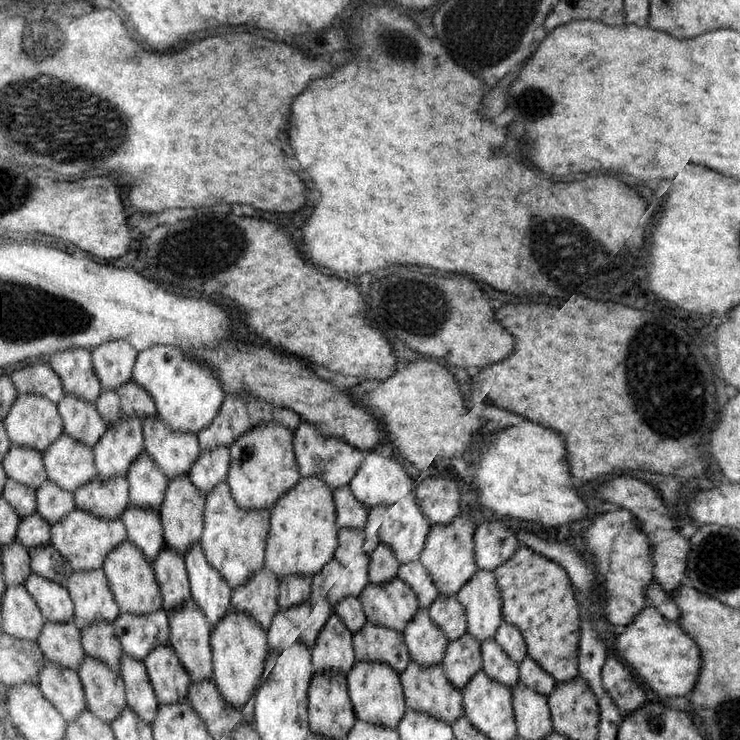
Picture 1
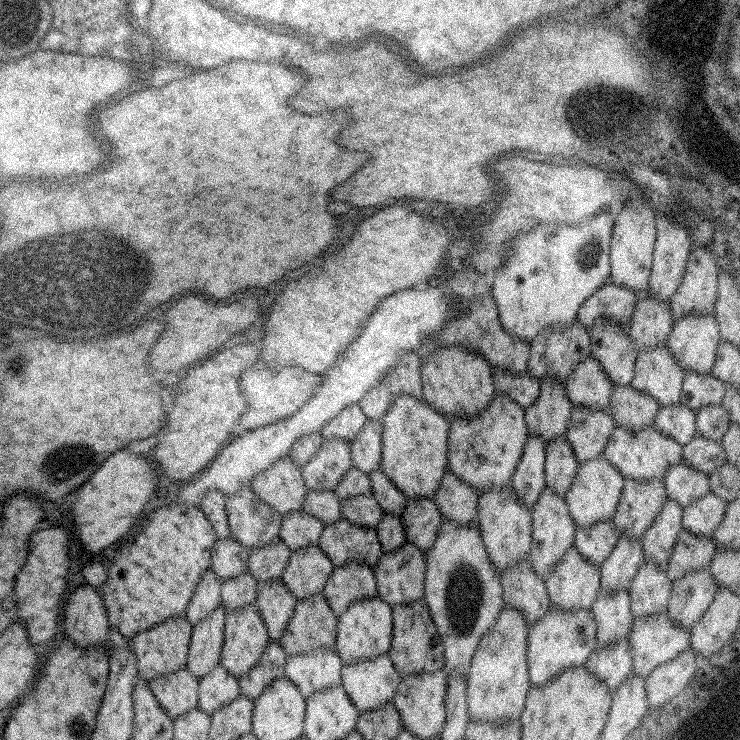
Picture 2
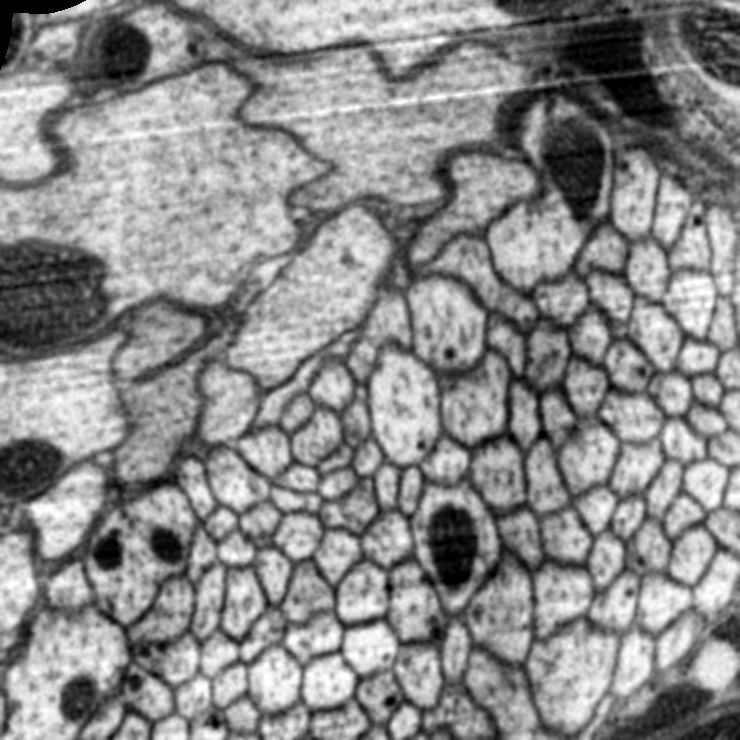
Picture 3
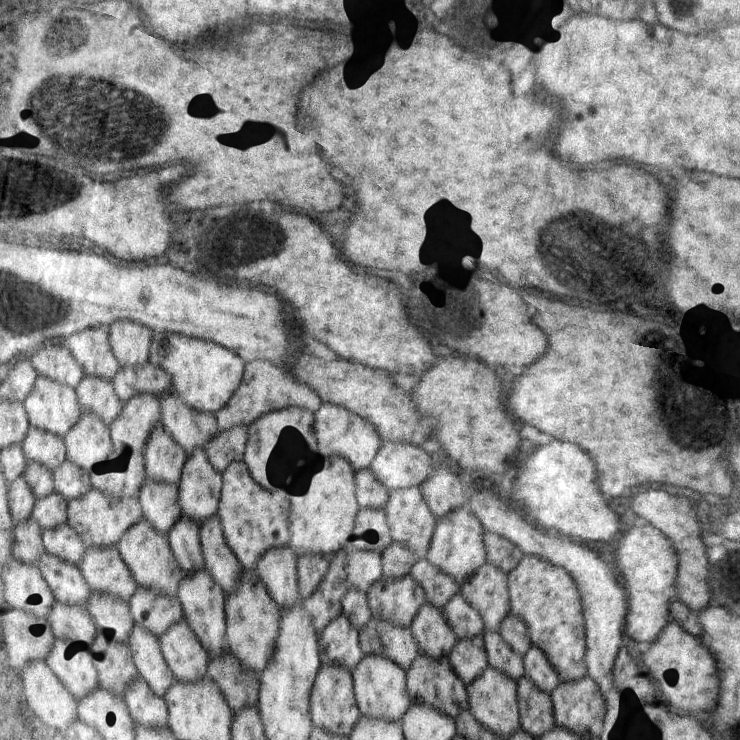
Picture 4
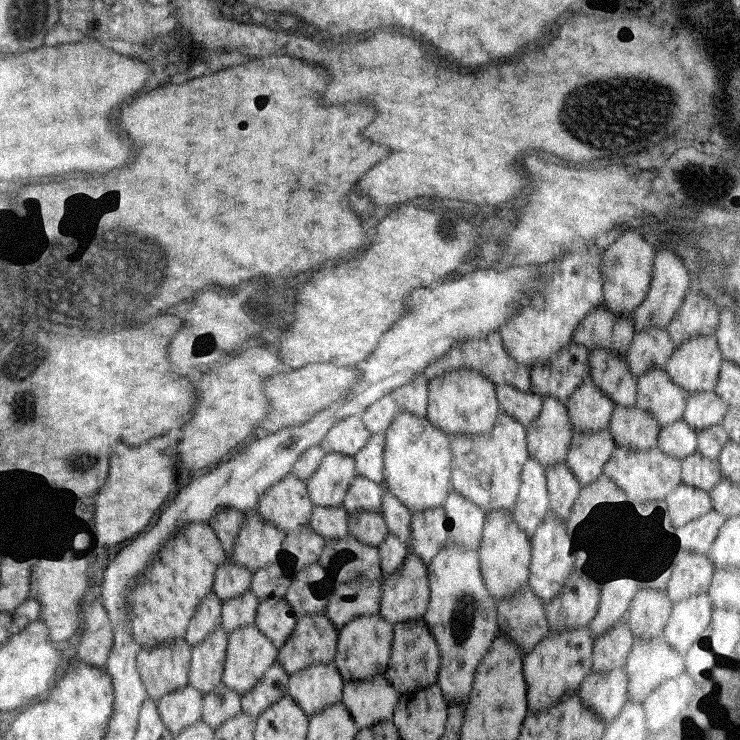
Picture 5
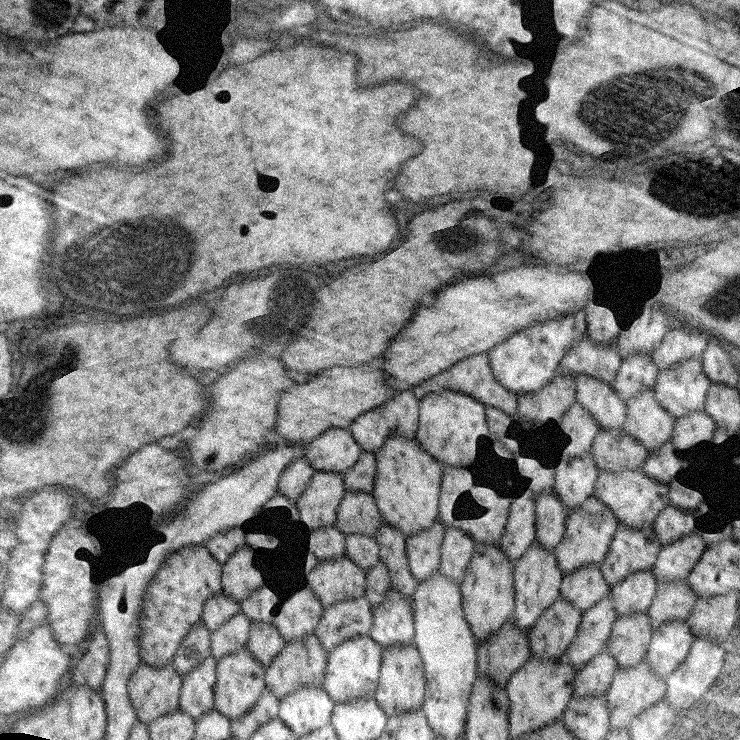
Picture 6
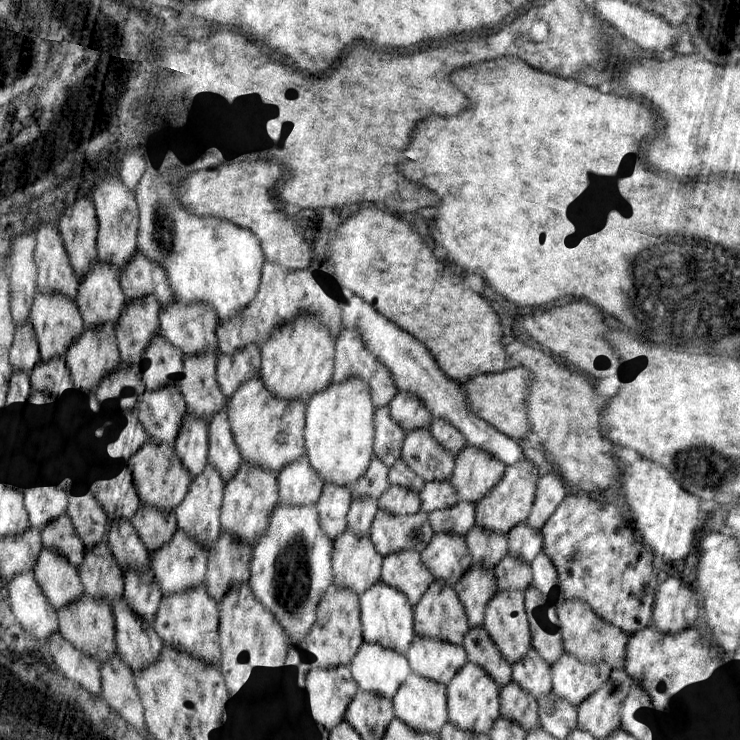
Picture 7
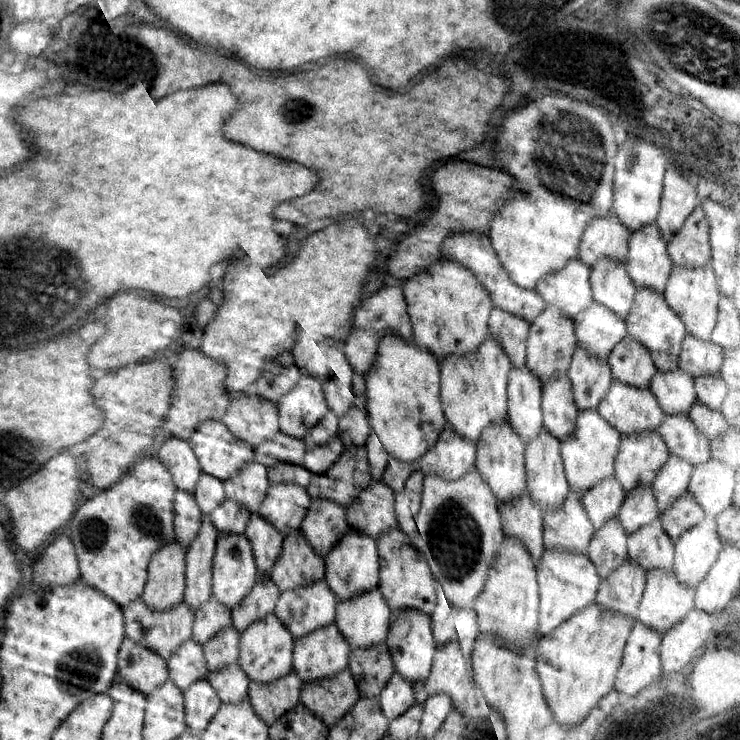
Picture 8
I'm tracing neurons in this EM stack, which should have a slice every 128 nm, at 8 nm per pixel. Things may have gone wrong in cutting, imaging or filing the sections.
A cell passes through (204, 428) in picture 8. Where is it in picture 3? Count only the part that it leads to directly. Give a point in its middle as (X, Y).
(232, 483)

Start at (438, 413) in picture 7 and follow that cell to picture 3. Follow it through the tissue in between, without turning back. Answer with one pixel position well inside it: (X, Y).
(271, 405)

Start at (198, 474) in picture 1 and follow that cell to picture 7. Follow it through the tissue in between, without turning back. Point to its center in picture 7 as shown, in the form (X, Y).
(233, 370)

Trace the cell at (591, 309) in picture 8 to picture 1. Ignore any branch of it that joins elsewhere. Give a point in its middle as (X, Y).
(147, 480)

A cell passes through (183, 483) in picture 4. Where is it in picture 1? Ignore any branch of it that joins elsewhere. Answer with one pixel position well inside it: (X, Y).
(182, 513)

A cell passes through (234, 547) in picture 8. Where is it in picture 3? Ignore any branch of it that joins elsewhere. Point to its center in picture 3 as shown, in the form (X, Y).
(243, 600)

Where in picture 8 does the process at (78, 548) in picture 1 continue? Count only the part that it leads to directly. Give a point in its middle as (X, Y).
(629, 411)

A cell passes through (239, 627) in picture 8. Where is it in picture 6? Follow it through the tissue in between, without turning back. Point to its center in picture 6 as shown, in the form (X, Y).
(267, 706)

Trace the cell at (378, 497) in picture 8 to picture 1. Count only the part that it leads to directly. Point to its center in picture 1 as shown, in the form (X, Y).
(334, 652)

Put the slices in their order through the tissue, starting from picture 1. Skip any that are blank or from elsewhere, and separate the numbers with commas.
1, 4, 6, 5, 2, 7, 3, 8

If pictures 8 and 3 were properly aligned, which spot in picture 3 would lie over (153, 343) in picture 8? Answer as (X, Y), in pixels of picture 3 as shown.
(160, 356)

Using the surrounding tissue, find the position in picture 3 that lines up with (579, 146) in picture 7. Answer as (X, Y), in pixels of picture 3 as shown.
(149, 149)

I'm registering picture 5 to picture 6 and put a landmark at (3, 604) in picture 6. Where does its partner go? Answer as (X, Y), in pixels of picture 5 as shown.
(16, 599)

